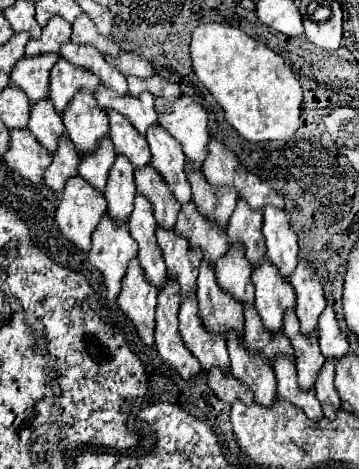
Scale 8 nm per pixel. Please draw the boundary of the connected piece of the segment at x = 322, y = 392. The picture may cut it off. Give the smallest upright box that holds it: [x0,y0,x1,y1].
[314,360,340,420]

